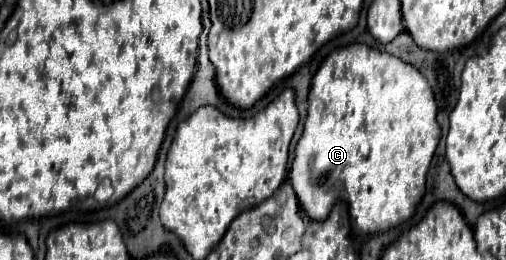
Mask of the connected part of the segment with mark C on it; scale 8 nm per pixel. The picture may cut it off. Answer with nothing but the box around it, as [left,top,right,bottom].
[290,43,440,235]

